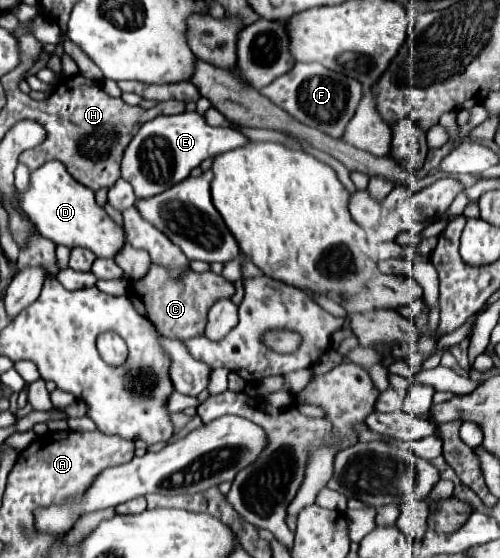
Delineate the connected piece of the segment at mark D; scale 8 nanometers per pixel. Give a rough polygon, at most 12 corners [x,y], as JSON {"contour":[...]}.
{"contour":[[59,160],[31,170],[19,206],[39,234],[115,258],[123,228]]}

